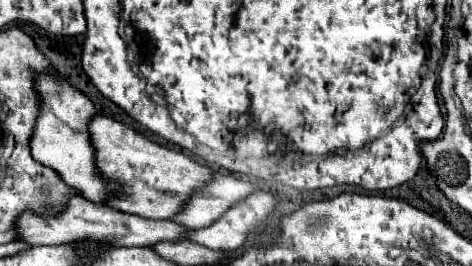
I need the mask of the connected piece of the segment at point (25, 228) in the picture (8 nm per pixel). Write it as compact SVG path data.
M74 198L70 200L70 206L66 212L58 214L58 216L40 216L40 214L32 214L32 212L24 212L18 218L16 224L18 234L22 236L22 242L28 242L32 246L40 246L40 244L68 244L68 242L78 242L78 240L98 240L98 242L106 242L112 246L150 246L156 242L174 242L174 240L182 240L186 236L186 228L180 224L174 224L172 220L148 220L136 214L128 214L128 212L120 212L112 206L104 206L104 204L94 204L86 198Z

